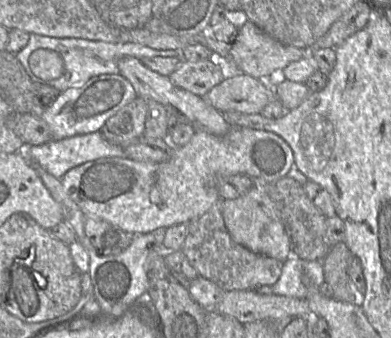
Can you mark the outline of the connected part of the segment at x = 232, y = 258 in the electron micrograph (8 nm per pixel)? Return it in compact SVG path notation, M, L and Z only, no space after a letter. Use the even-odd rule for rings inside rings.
M219 198L206 213L188 223L188 233L181 251L201 277L212 281L224 291L274 285L281 275L284 262L255 253L236 243L223 220L223 201L224 199Z

